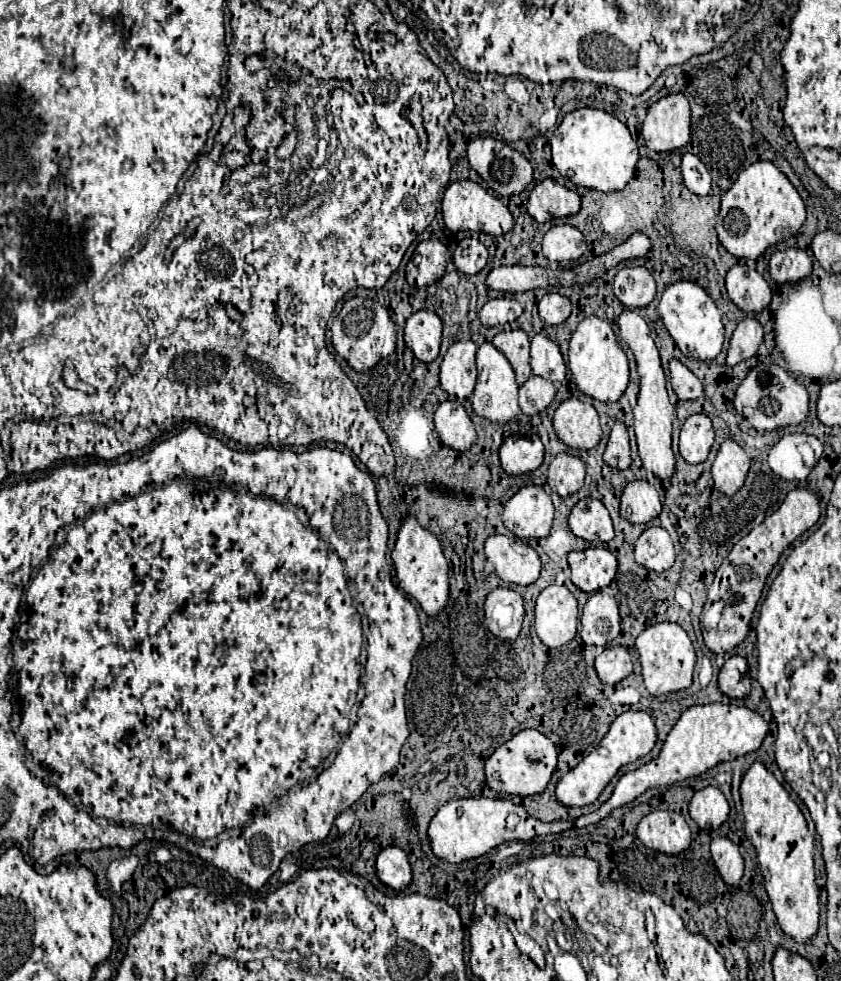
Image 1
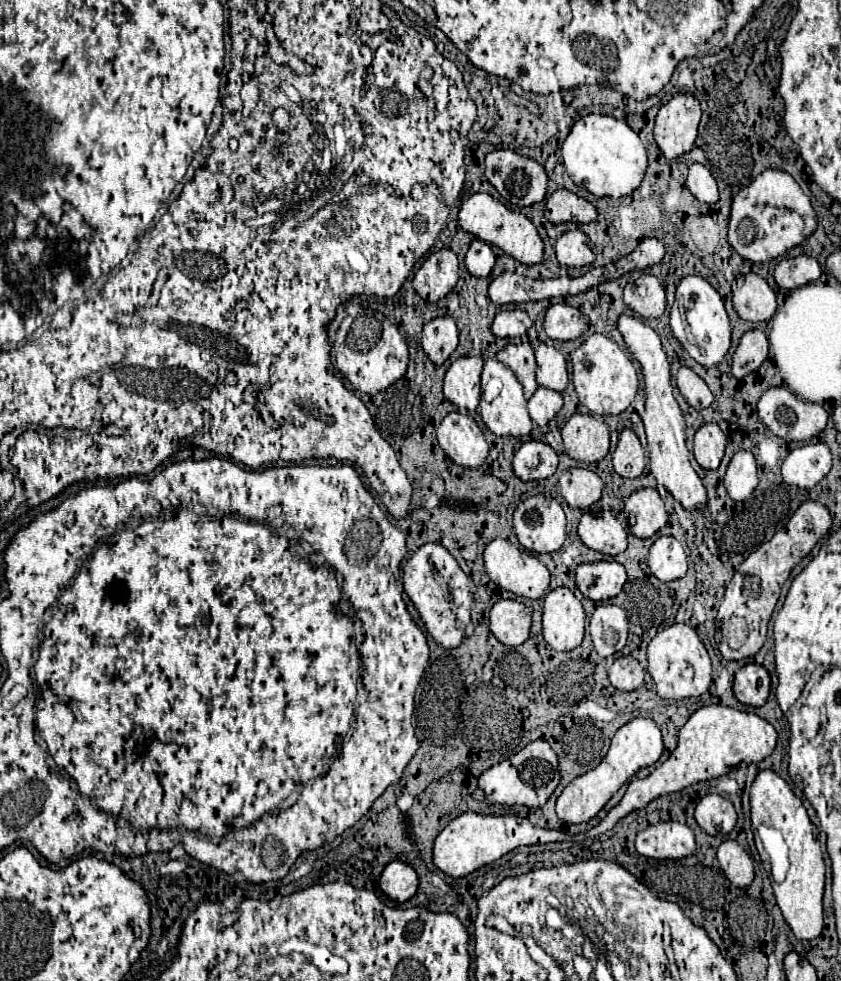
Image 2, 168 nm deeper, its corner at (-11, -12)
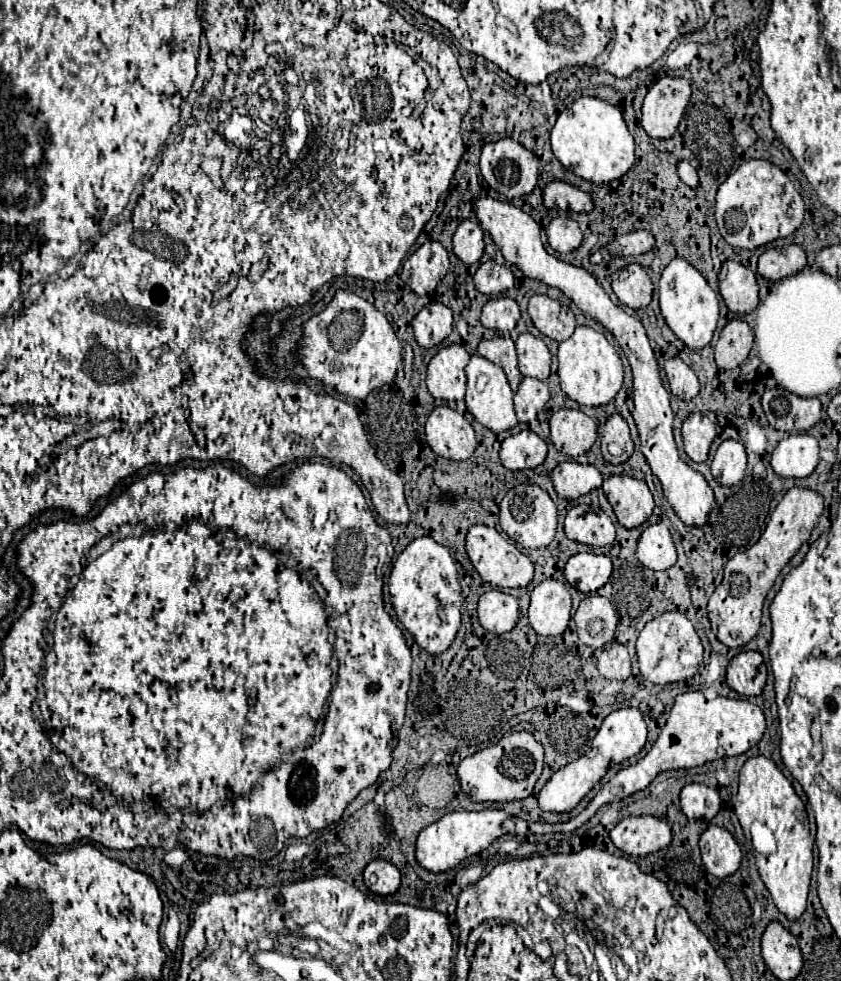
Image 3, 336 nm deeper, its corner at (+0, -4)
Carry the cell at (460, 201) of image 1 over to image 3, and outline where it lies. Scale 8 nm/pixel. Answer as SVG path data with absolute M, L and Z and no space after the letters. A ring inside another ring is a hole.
M477 198L477 200L473 200L473 214L481 222L481 228L491 234L491 238L495 240L497 248L503 252L507 262L515 264L527 278L535 278L551 288L561 290L567 298L571 298L577 304L577 308L583 314L597 320L605 330L609 330L615 336L623 354L629 358L629 364L633 370L633 404L635 404L635 408L631 414L633 414L637 430L639 430L641 452L645 454L647 464L651 466L653 474L659 478L659 482L663 486L663 494L665 494L669 506L681 518L681 522L687 528L705 526L709 512L715 506L713 488L707 484L707 480L699 472L689 468L679 456L679 450L677 450L677 444L675 444L675 438L671 432L673 430L673 410L669 406L669 392L661 384L659 366L657 366L655 354L649 346L649 338L645 334L641 320L629 316L623 308L613 304L611 298L605 294L605 290L597 284L597 280L591 272L587 272L585 268L561 262L555 256L549 256L543 242L541 242L541 236L539 236L539 224L523 210L515 208L509 202L501 202L501 200L493 200L493 198Z

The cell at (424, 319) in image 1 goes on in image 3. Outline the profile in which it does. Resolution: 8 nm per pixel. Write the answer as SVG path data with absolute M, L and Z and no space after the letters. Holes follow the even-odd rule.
M441 302L427 304L415 316L413 330L415 330L415 340L419 342L419 346L433 348L451 334L451 330L453 330L453 314Z

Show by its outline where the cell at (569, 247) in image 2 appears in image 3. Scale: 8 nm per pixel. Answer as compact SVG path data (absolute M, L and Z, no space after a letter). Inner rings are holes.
M557 216L547 226L547 242L555 252L573 252L581 244L581 230L569 216Z

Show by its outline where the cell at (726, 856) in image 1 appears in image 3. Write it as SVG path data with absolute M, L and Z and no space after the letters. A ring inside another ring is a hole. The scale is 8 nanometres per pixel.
M711 824L699 838L703 866L717 878L731 876L739 870L741 850L729 830Z

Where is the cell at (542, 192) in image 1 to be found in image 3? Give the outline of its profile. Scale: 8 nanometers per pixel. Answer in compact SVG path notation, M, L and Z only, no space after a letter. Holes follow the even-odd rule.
M549 182L543 188L543 204L547 208L567 210L567 212L591 212L593 210L591 194L567 182Z

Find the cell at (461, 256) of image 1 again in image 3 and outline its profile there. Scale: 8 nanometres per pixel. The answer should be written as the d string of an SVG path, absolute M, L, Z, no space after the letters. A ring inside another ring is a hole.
M463 220L453 236L453 252L465 264L479 262L483 256L483 230L477 220Z

